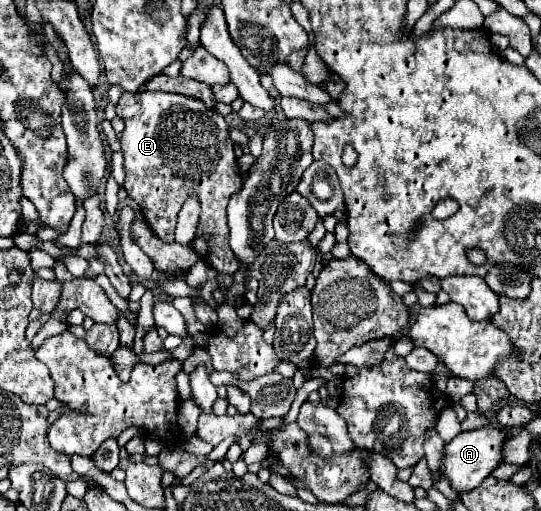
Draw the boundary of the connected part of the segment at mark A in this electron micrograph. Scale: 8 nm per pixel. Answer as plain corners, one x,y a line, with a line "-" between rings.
491,425
459,433
451,443
445,445
445,467
441,469
441,471
445,471
443,477
447,477
451,481
453,489
457,493
479,487
481,481
485,477
489,477
503,463
501,449
503,449
505,441
507,441
507,433
503,429
497,429

